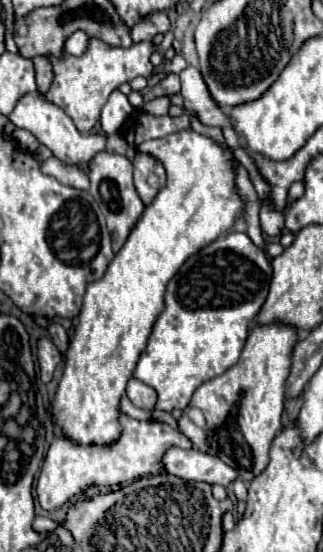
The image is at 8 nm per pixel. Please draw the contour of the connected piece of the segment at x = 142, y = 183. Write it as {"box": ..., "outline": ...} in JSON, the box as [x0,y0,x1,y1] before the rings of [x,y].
{"box":[134,153,158,205],"outline":[[[136,153],[136,157],[134,157],[134,187],[146,205],[152,203],[152,199],[158,193],[158,189],[150,187],[150,183],[148,183],[148,177],[156,171],[156,167],[158,167],[158,159],[154,159],[148,153]]]}

